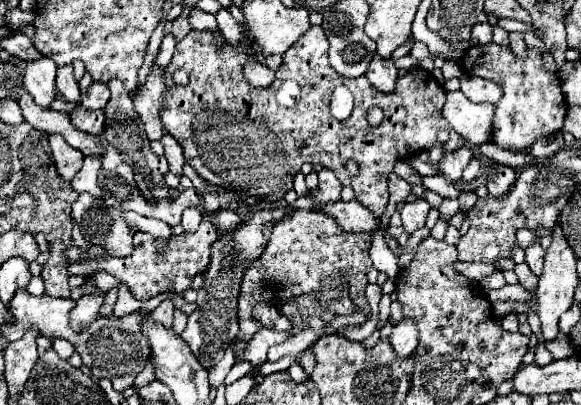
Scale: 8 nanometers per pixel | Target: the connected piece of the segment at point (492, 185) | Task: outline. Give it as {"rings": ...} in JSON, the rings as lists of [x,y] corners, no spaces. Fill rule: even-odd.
{"rings":[[[491,164],[487,172],[487,190],[491,196],[503,196],[515,182],[515,170],[503,164]]]}

